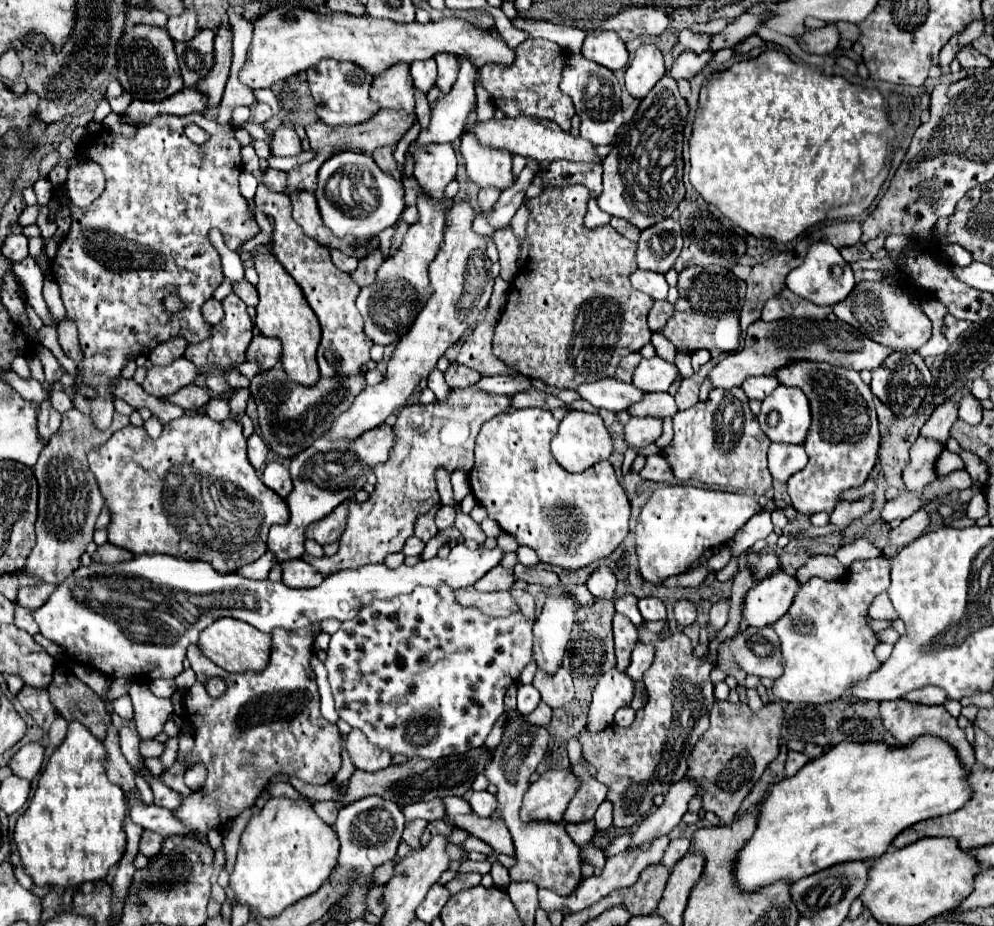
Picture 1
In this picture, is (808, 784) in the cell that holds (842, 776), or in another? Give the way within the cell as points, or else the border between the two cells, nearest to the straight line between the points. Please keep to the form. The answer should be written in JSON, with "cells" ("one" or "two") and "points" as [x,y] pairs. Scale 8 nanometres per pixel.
{"cells":"one","points":[[825,781]]}

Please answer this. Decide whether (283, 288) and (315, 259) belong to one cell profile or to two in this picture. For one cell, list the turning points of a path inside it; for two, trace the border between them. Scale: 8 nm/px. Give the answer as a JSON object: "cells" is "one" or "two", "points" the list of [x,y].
{"cells":"two","points":[[276,258],[277,262],[280,262],[281,266],[297,282],[297,286],[301,287],[301,292],[309,303]]}

